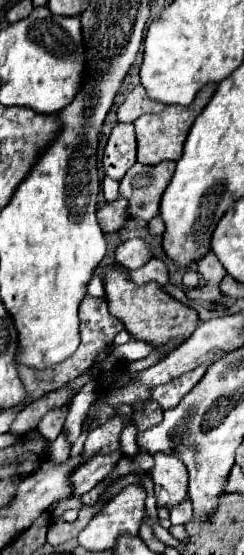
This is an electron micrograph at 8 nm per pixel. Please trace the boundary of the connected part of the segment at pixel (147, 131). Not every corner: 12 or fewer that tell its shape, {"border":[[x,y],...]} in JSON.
{"border":[[216,85],[188,107],[164,107],[134,121],[138,161],[178,161],[186,135]]}

